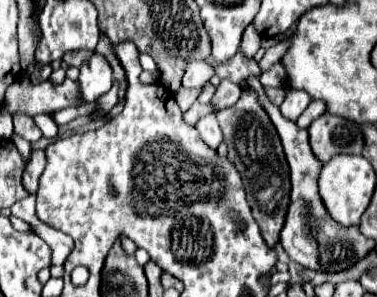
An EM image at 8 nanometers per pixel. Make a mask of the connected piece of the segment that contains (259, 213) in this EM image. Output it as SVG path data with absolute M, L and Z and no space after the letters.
M253 91L243 93L233 107L219 109L217 119L225 143L229 145L229 159L237 165L243 185L247 189L247 201L251 205L253 217L259 223L267 245L275 247L279 243L279 233L285 225L285 213L289 209L289 193L291 193L289 167L283 155L279 135Z

